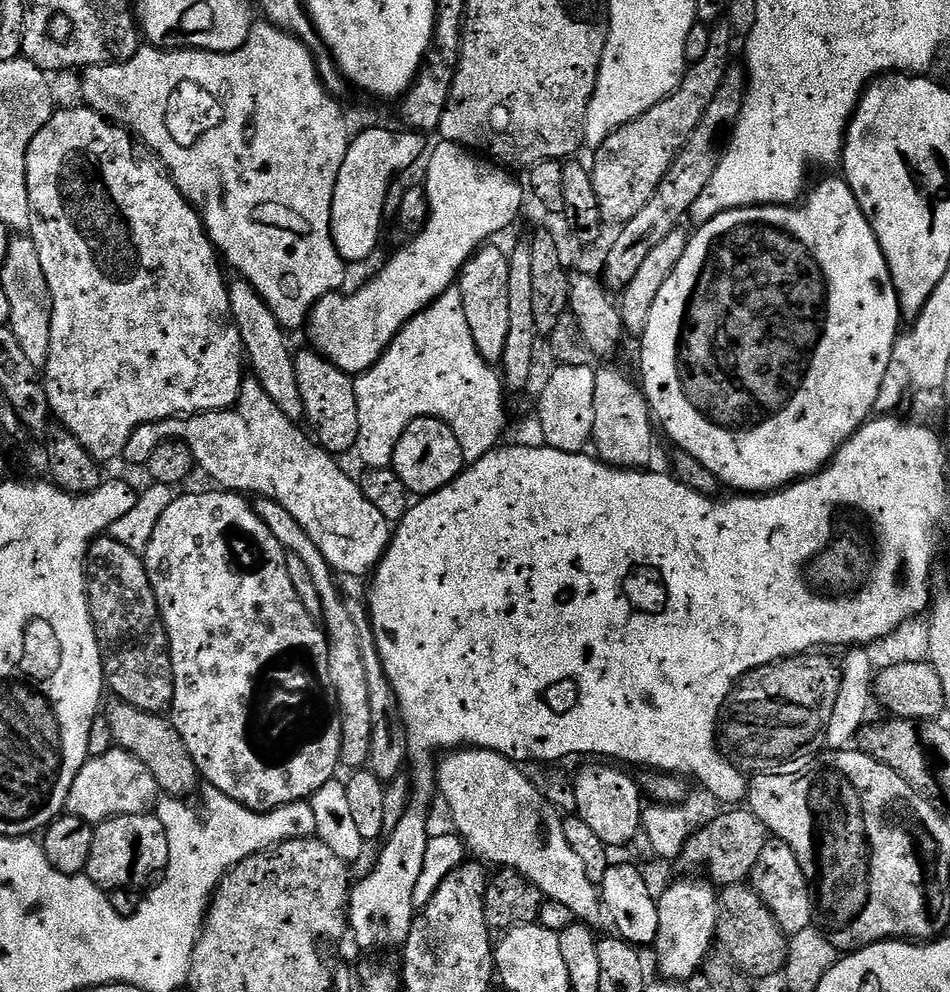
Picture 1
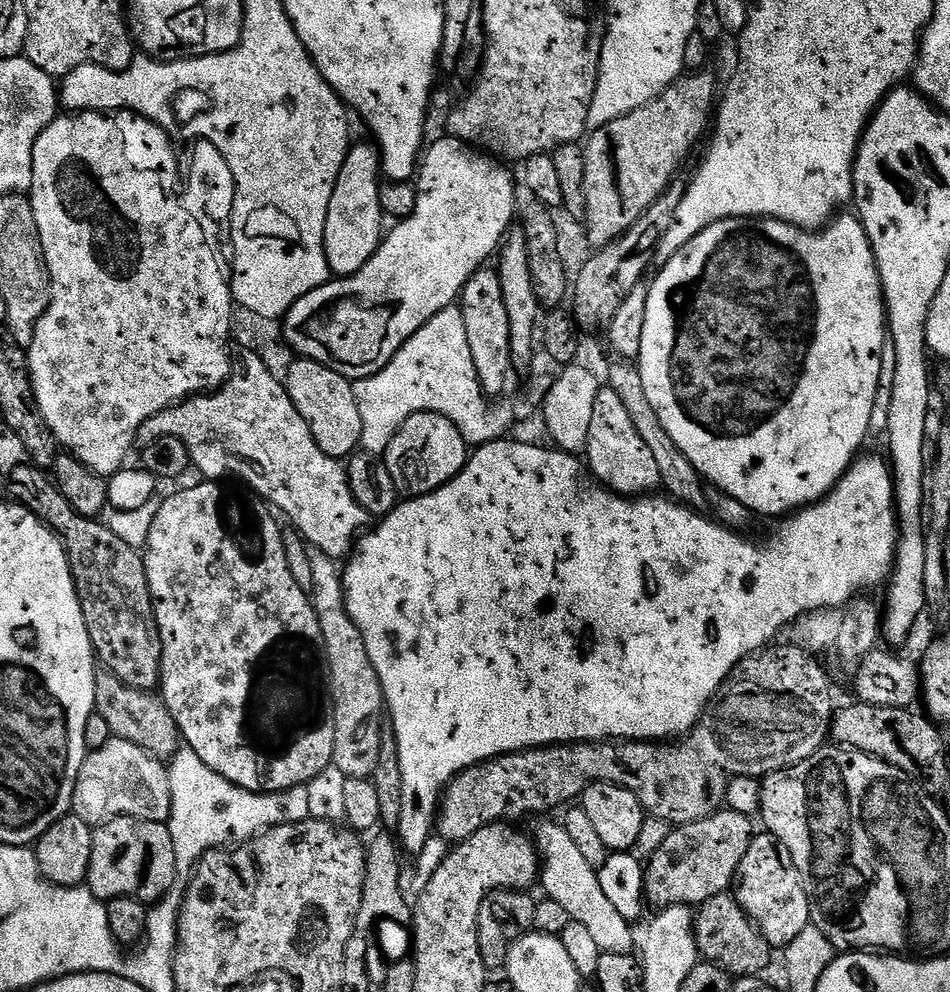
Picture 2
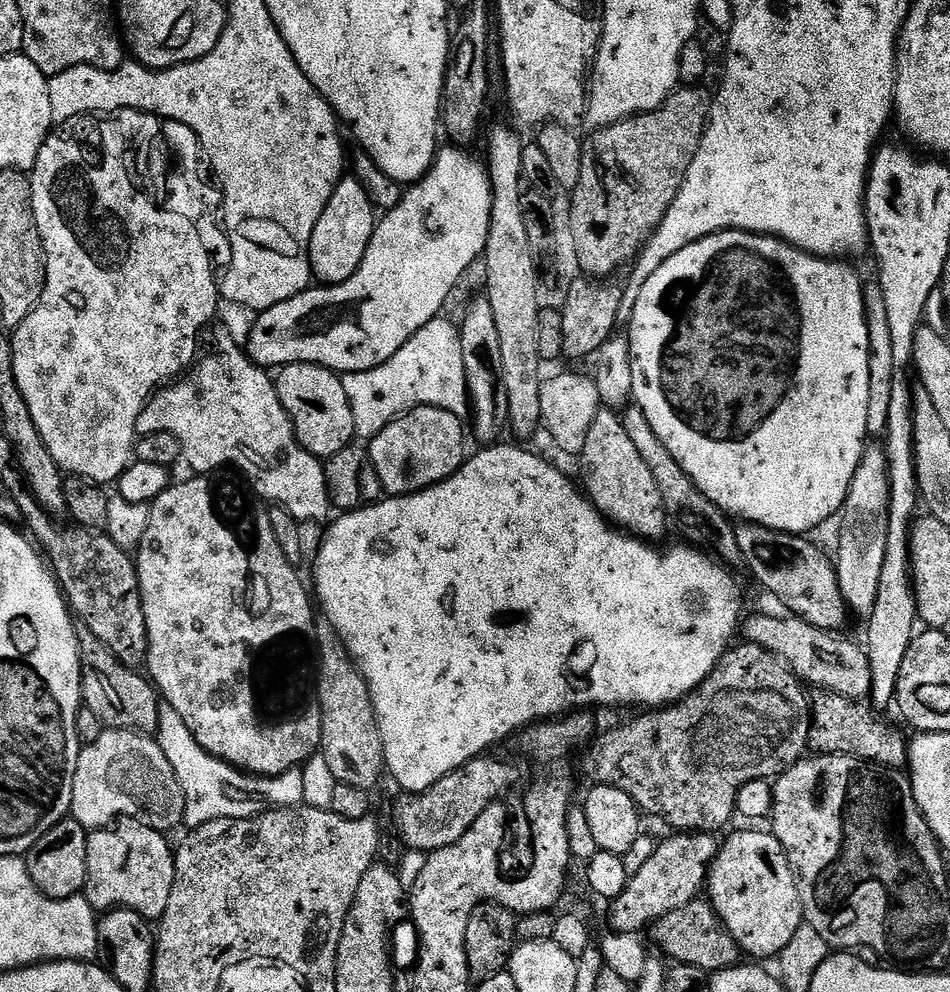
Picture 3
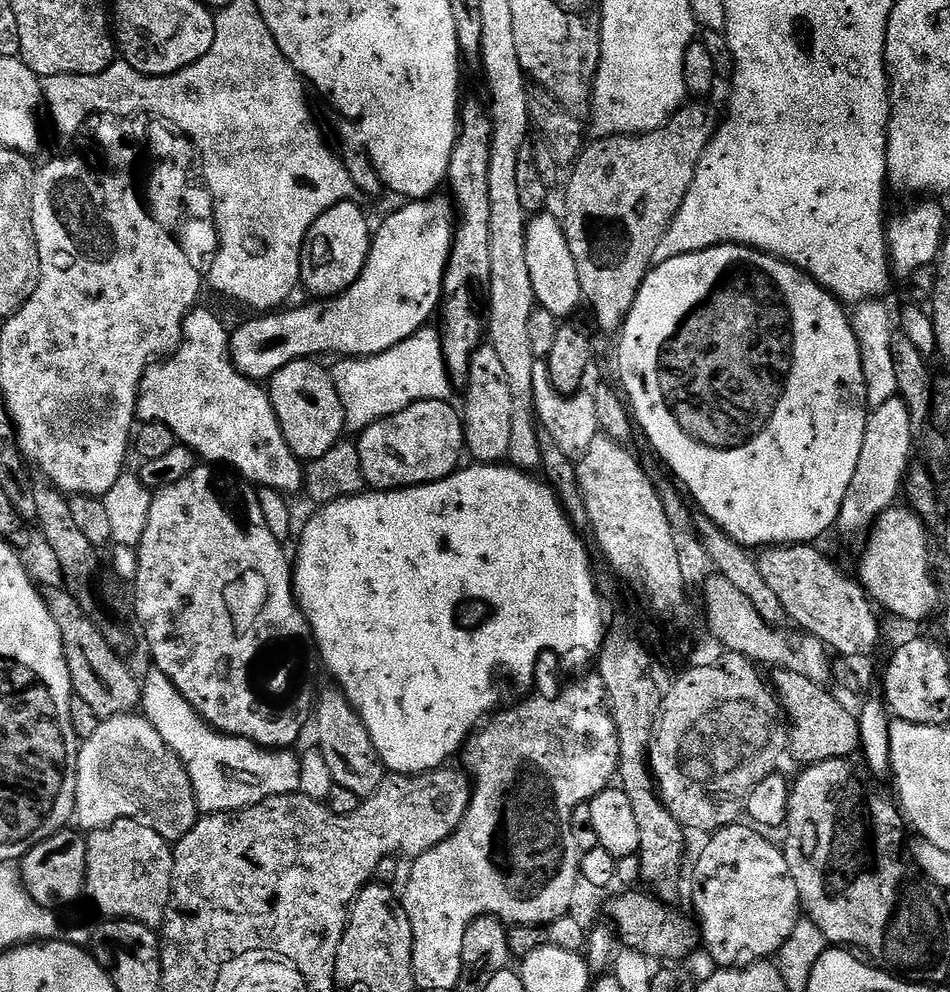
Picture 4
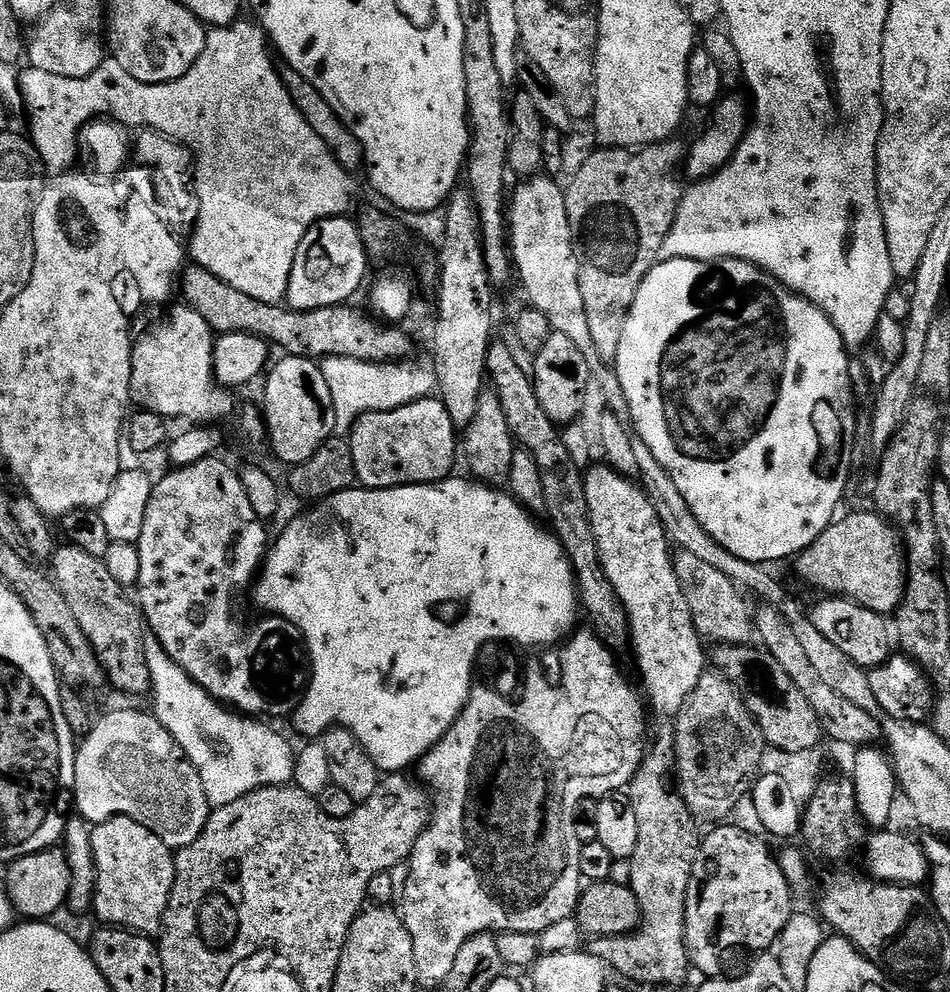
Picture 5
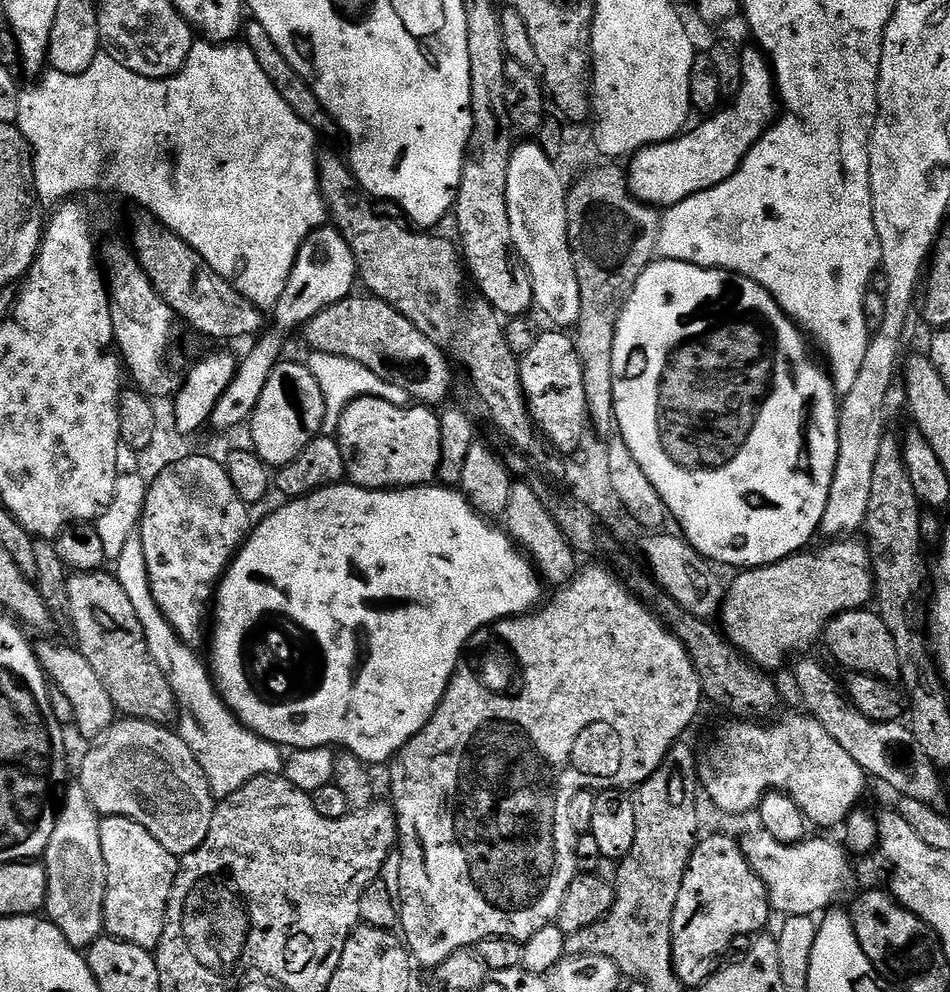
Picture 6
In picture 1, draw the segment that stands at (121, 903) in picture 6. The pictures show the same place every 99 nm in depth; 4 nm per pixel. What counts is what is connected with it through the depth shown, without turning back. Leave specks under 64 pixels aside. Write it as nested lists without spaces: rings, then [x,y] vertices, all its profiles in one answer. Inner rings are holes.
[[[156,815],[112,816],[109,820],[95,825],[95,829],[86,874],[98,887],[105,890],[114,888],[140,890],[169,867],[172,854],[170,835],[165,821],[159,820]]]

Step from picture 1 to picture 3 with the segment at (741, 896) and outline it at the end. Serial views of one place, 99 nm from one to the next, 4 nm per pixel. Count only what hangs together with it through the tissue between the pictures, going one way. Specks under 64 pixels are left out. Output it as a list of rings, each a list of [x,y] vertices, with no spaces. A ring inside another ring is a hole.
[[[704,898],[692,900],[682,910],[674,910],[674,914],[666,914],[666,918],[657,920],[650,929],[652,940],[661,948],[663,955],[676,964],[689,964],[701,968],[705,974],[715,974],[735,968],[741,963],[740,947],[734,942],[730,930],[726,928],[715,907],[707,904]]]

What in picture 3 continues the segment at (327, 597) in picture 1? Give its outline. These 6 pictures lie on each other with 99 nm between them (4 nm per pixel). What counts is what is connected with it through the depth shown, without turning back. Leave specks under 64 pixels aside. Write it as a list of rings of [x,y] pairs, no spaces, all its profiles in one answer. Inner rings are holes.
[[[325,618],[317,619],[316,637],[320,643],[320,670],[314,694],[320,699],[324,711],[320,752],[326,758],[337,784],[358,786],[358,790],[371,793],[375,784],[386,776],[386,765],[382,734],[378,730],[370,690],[364,681],[364,675],[348,657],[344,643],[340,641],[332,623]]]

